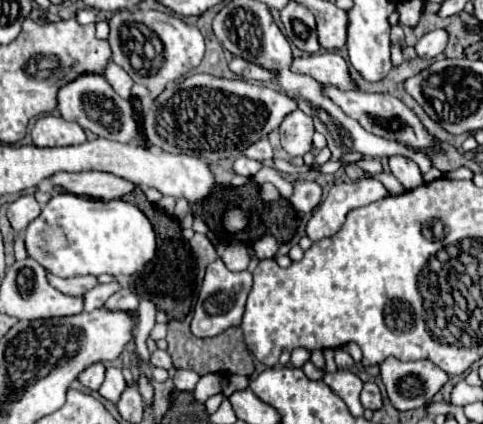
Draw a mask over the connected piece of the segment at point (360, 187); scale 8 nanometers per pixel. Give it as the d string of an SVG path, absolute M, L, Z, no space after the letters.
M363 177L351 183L335 183L329 189L327 199L315 207L313 217L307 223L307 237L319 241L335 235L345 223L345 215L355 209L387 197L389 191L375 177Z

